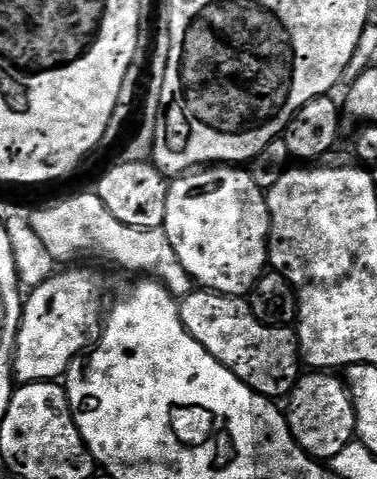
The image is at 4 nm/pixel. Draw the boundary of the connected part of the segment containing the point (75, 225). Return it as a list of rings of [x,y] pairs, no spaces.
[[[91,191],[85,194],[73,196],[53,208],[37,210],[28,215],[30,226],[41,239],[48,252],[57,264],[67,264],[76,252],[85,250],[101,250],[114,262],[135,272],[141,272],[143,276],[154,281],[161,282],[171,296],[177,300],[191,294],[195,288],[194,279],[185,272],[177,254],[170,243],[168,234],[162,227],[157,229],[131,228],[122,224],[105,207],[97,192]]]

